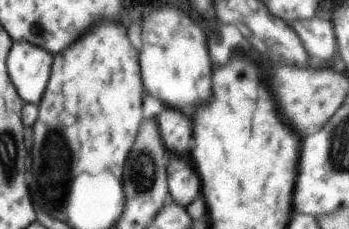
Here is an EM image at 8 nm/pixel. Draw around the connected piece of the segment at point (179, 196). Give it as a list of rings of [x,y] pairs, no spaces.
[[[169,154],[168,165],[168,194],[173,202],[185,207],[191,203],[192,197],[199,193],[199,177],[191,169],[183,155]]]

